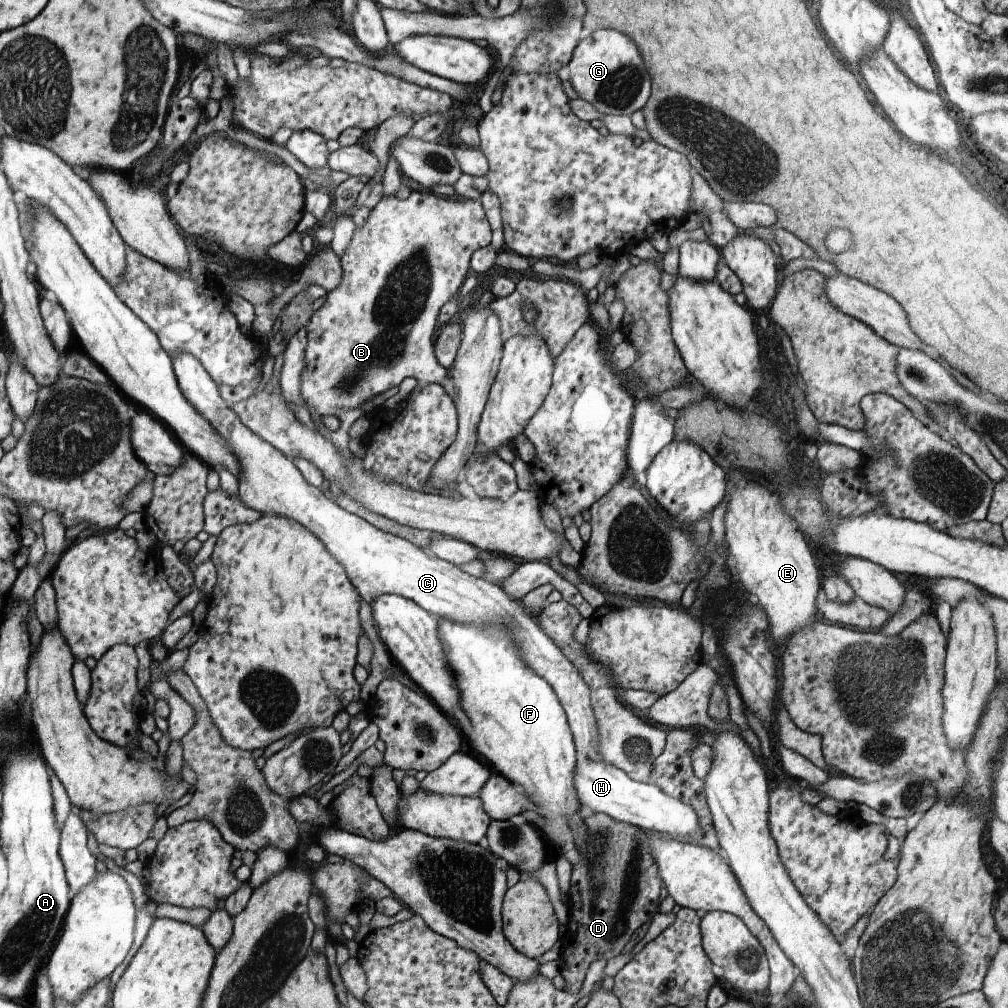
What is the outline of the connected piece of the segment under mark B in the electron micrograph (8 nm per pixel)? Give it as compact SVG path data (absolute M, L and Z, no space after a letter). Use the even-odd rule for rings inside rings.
M432 190L412 191L406 199L398 199L394 195L382 197L378 204L369 211L366 222L362 226L355 227L350 243L339 258L343 270L340 284L334 290L327 292L326 301L318 311L312 311L309 322L306 324L306 364L301 378L302 404L306 408L310 407L316 410L322 418L326 415L338 416L342 411L360 408L362 404L368 402L374 396L378 396L378 394L391 394L404 378L410 378L410 376L417 380L414 391L425 384L438 383L444 387L444 390L454 400L456 391L453 378L447 375L447 369L436 360L434 326L436 326L436 321L439 318L440 309L458 292L458 288L462 286L464 280L471 273L472 255L477 250L490 245L490 242L492 242L492 228L480 199L450 200L450 198L436 194Z

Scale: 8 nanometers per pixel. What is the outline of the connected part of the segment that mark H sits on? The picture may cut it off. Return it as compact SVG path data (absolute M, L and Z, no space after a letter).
M590 757L578 759L573 772L573 785L579 810L588 808L594 813L606 813L617 821L624 821L643 829L682 835L688 837L689 842L696 844L699 844L704 835L698 815L690 805L668 796L656 785L632 780L623 770L604 760L597 761Z

